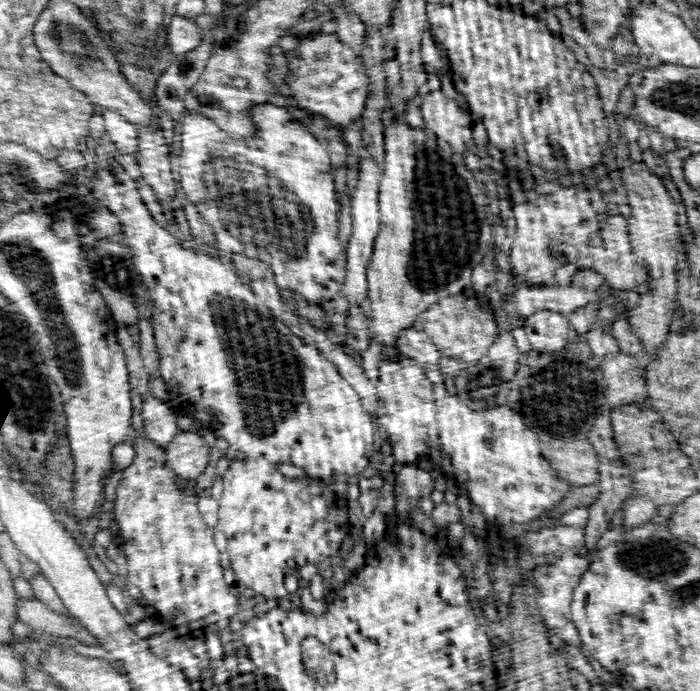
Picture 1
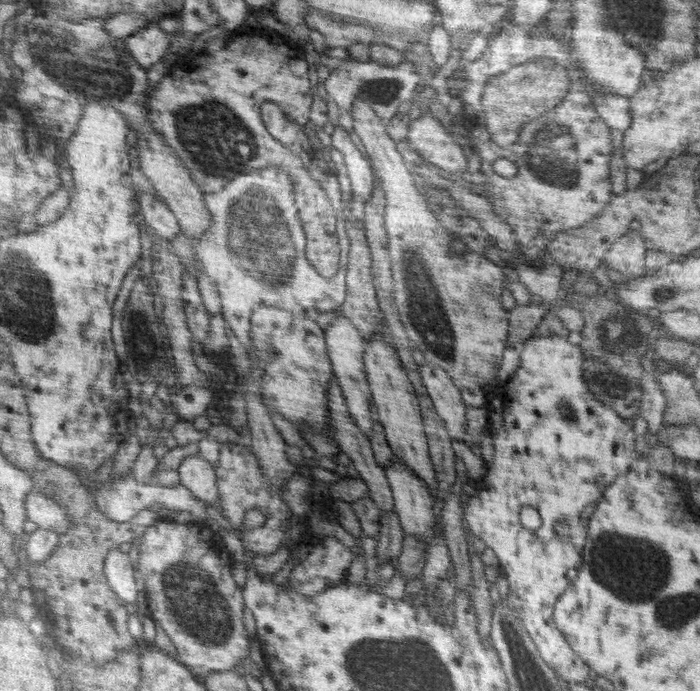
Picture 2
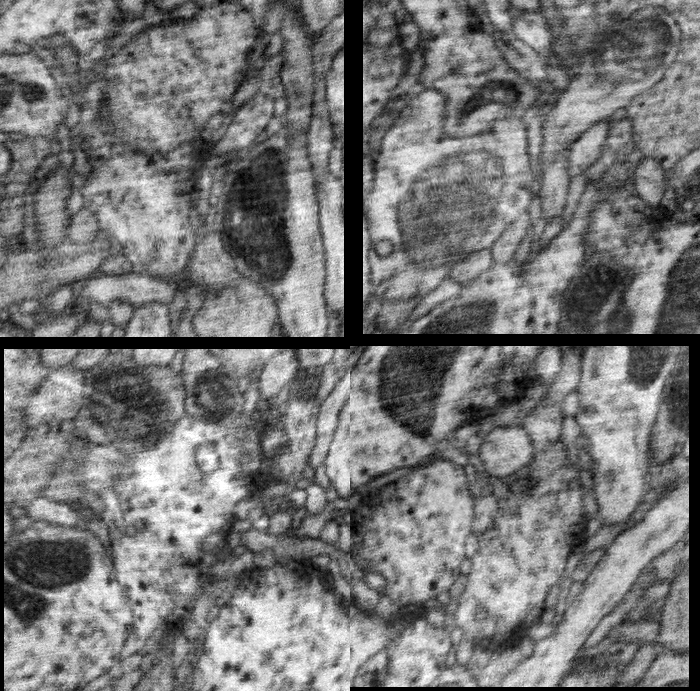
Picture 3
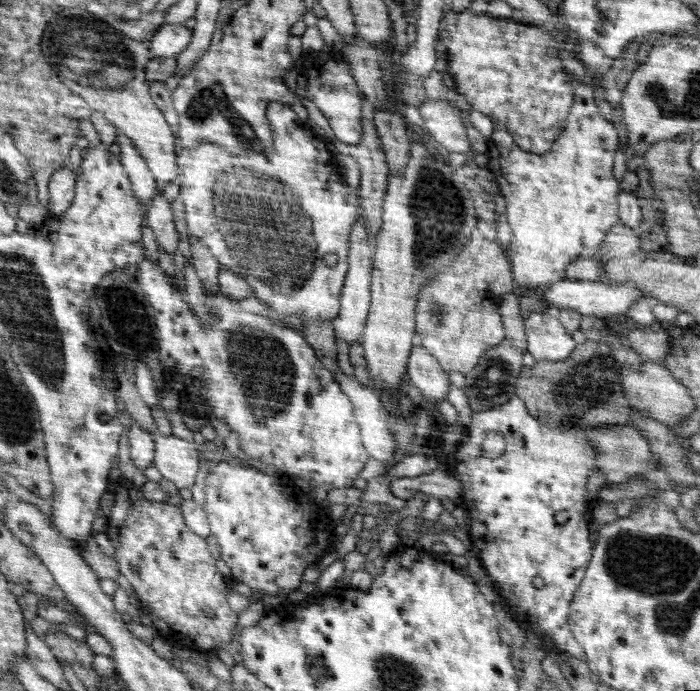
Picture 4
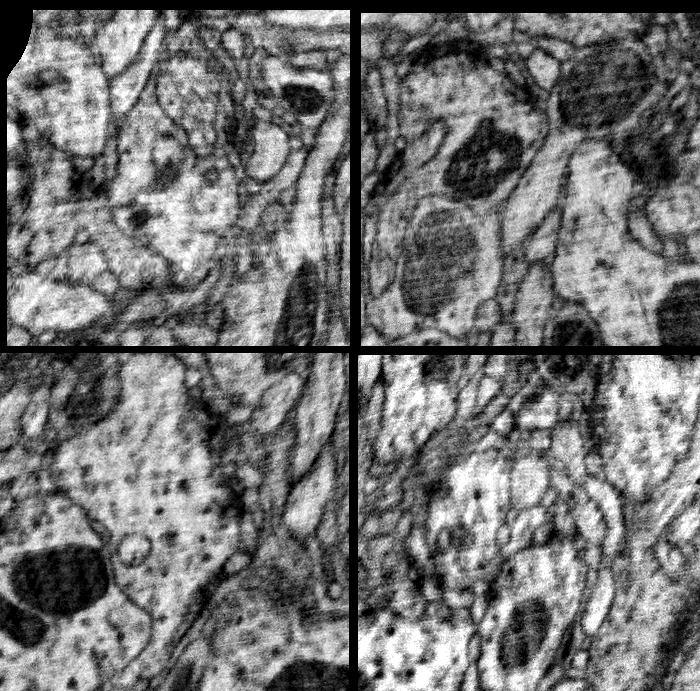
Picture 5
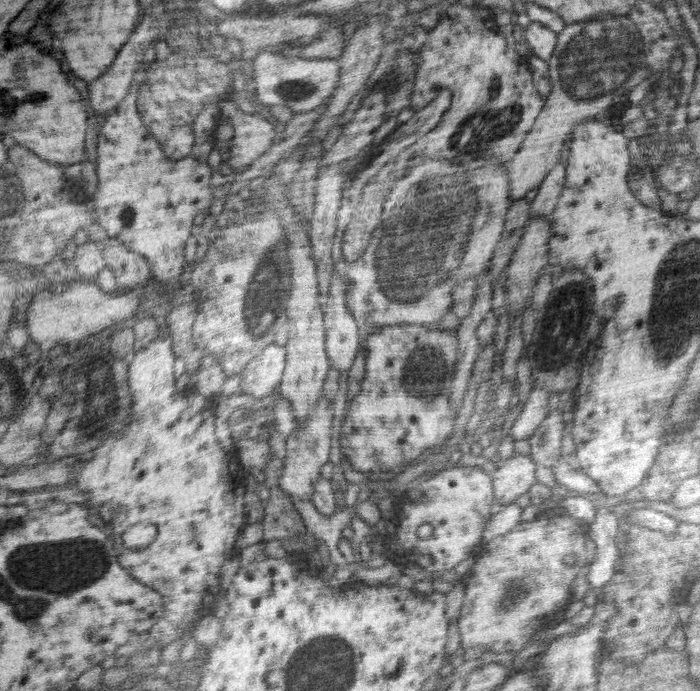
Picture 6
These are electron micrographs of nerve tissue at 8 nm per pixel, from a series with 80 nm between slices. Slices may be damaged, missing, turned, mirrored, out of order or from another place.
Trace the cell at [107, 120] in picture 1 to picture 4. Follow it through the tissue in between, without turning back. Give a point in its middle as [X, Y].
[146, 185]

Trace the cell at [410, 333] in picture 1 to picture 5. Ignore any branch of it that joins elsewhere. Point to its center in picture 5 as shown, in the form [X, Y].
[280, 397]

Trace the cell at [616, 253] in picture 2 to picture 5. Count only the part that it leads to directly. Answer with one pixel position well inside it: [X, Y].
[85, 262]

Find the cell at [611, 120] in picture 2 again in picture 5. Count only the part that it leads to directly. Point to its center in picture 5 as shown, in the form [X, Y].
[123, 91]

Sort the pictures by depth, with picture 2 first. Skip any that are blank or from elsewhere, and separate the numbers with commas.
2, 5, 6, 4, 3, 1

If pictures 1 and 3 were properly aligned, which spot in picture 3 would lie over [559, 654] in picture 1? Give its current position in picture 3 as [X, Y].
[139, 665]

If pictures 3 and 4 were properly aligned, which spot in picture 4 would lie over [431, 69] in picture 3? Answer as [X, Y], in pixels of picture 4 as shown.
[270, 81]

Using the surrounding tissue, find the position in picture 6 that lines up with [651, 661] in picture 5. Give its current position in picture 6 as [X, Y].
[664, 614]

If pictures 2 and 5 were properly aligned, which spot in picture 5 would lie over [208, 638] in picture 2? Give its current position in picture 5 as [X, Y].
[511, 673]

